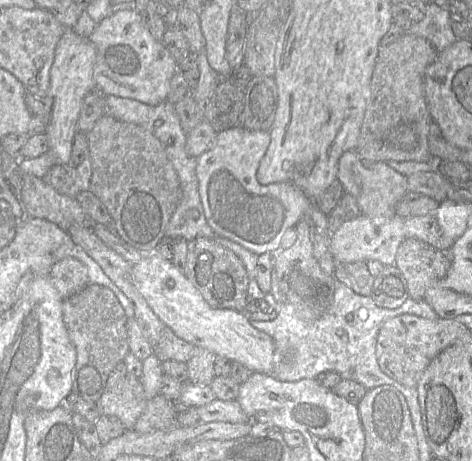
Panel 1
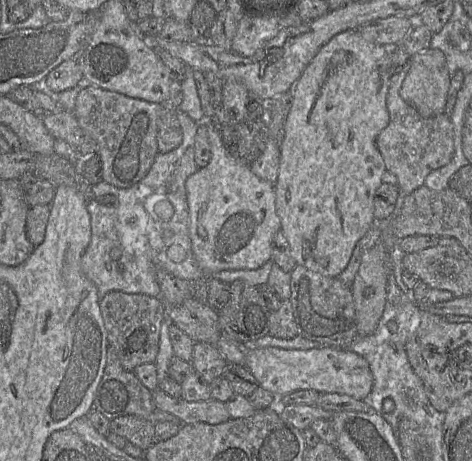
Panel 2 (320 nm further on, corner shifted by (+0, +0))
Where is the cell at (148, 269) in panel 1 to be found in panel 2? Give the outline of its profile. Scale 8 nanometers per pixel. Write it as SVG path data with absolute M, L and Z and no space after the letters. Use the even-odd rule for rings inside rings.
M276 347L246 351L244 366L259 386L276 397L298 390L312 390L320 394L337 393L363 400L372 390L373 375L365 358L346 348L287 350Z

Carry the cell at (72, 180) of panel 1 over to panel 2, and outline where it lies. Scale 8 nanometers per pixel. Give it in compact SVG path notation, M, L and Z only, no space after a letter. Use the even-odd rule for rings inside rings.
M92 85L79 92L73 114L85 134L96 142L103 181L118 188L130 188L148 174L160 153L157 134L164 109L160 103L131 98Z

